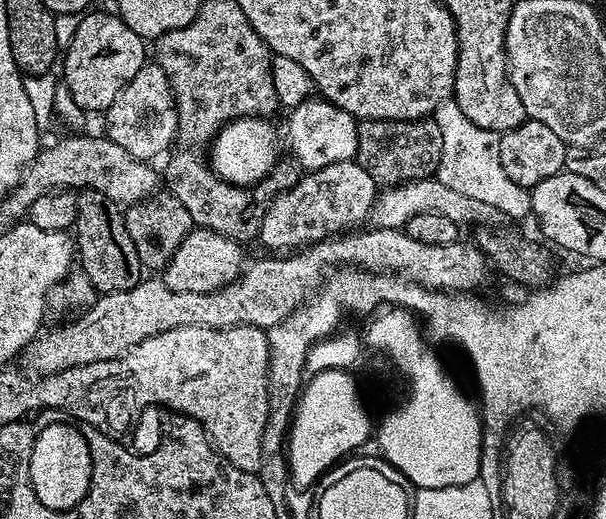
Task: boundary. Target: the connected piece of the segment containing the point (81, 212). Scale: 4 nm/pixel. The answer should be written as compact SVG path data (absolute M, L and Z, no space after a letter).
M83 190L79 194L73 227L73 246L77 251L78 265L79 262L83 265L80 266L81 273L91 281L100 295L125 292L144 281L145 271L137 256L137 248L133 248L133 240L129 240L123 210L101 192Z

